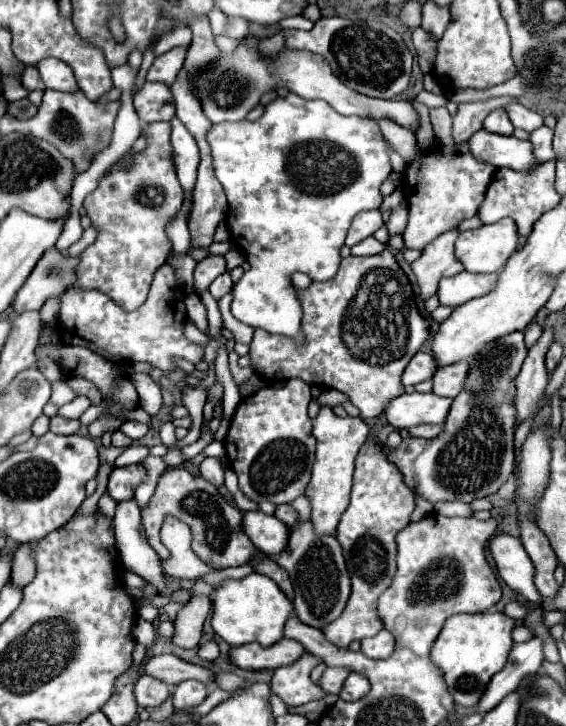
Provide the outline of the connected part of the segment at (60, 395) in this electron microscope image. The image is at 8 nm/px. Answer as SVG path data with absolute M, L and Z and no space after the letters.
M56 381L56 383L52 383L52 397L50 397L48 405L44 407L44 413L46 413L48 417L54 417L62 405L74 401L76 397L78 397L78 393L72 391L72 387L68 387L68 383Z

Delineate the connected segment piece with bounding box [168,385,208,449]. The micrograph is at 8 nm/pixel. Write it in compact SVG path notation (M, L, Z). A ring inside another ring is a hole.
M186 385L182 389L182 405L188 409L190 417L192 417L192 429L188 431L188 435L180 441L176 441L172 447L168 449L182 449L186 445L192 445L198 437L200 437L200 425L202 425L202 407L208 399L208 389L198 385L198 387L192 387L192 385Z

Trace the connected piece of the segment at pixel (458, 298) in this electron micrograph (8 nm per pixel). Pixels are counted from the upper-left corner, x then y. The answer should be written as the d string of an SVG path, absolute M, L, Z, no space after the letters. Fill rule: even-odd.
M462 271L454 277L446 277L440 281L438 285L438 299L440 305L448 305L448 307L458 307L470 299L488 295L498 281L498 273L468 273Z

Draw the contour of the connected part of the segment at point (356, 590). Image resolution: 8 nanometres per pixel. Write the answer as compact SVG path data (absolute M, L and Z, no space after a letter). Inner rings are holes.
M368 437L368 443L360 449L360 455L356 457L356 471L354 471L354 485L352 485L352 497L348 509L342 513L342 519L336 529L336 539L340 541L344 549L344 559L348 565L348 571L352 575L352 595L348 601L348 607L336 619L336 623L330 623L330 627L324 627L324 635L336 643L338 647L348 647L354 639L372 637L382 629L382 623L376 619L376 603L378 597L388 589L388 583L392 581L392 575L396 571L396 533L410 523L410 515L414 511L414 491L404 483L402 473L394 463L388 461L384 451L380 449L380 443L376 443L374 437Z

